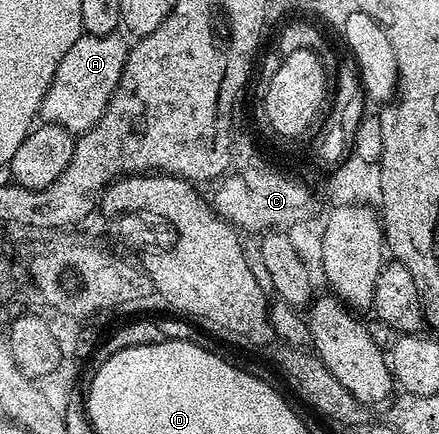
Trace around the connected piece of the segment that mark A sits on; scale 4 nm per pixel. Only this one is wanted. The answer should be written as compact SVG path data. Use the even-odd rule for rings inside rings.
M84 34L73 42L73 46L69 46L69 54L61 58L53 82L39 107L39 116L46 123L61 126L72 134L82 134L97 123L101 114L105 114L105 106L109 106L111 95L117 90L121 70L125 70L127 61L129 44L121 37L119 34Z

